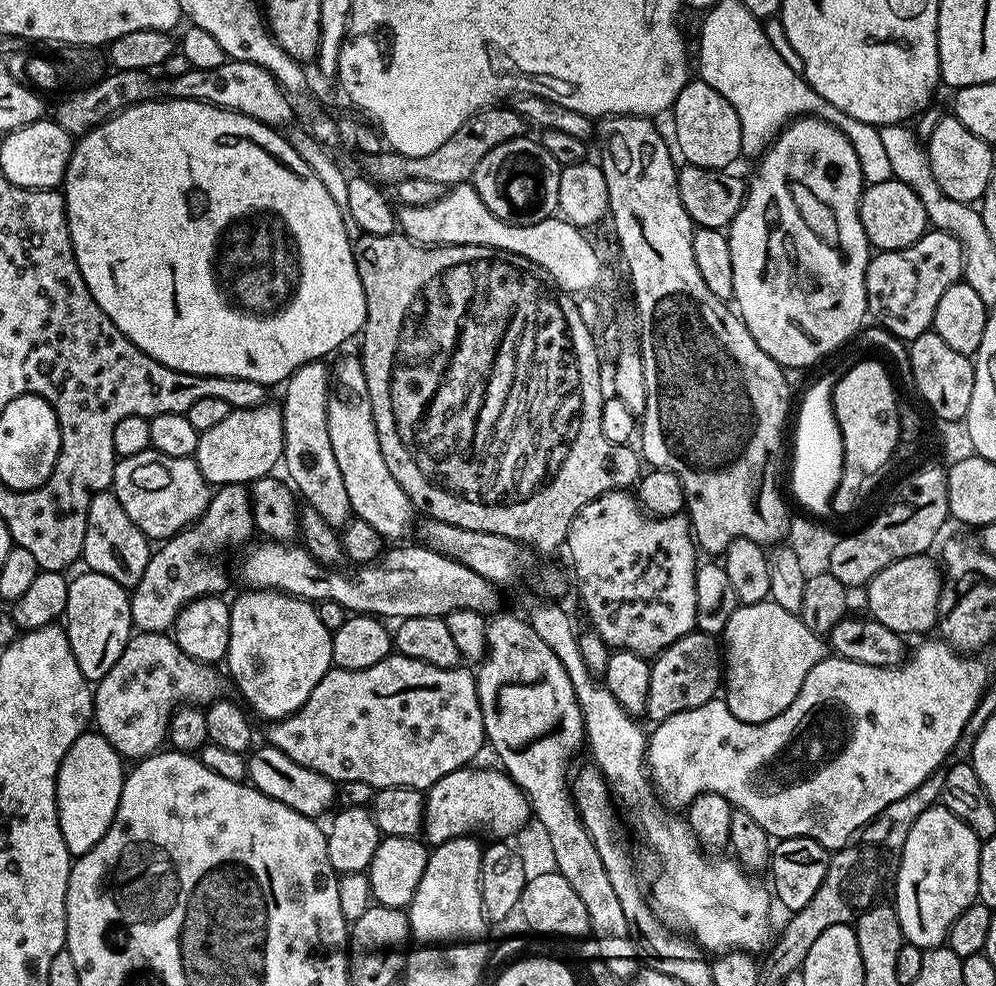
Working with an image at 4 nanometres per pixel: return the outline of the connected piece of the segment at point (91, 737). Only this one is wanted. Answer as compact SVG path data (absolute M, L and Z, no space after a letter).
M85 730L74 746L66 750L56 775L56 809L62 838L73 858L94 850L94 846L102 842L102 834L110 830L110 822L114 822L122 798L125 775L125 761L99 731Z

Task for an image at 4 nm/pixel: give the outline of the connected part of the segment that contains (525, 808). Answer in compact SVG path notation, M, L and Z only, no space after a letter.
M476 767L451 771L427 789L422 834L429 845L471 835L474 830L488 832L496 840L506 840L526 829L528 820L530 824L528 798L507 773L495 767Z

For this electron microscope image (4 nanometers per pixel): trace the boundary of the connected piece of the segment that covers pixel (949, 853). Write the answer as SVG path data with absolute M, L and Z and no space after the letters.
M933 806L925 810L911 827L905 846L898 855L894 907L907 943L921 950L941 947L950 926L978 900L978 858L980 841L950 810Z

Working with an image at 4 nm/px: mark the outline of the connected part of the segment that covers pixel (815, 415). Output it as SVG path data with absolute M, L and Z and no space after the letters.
M832 370L826 373L824 376L820 377L812 386L811 384L805 389L805 396L800 404L800 408L798 410L798 416L794 418L794 424L796 420L796 434L794 436L794 460L792 462L792 492L795 498L808 510L816 513L816 514L827 514L831 513L831 505L832 505L832 495L836 492L838 482L841 481L842 470L844 469L844 447L842 446L842 438L841 438L841 428L838 426L837 418L833 413L832 406L832 396L833 390L836 388L836 384L840 381L843 376L843 371Z

